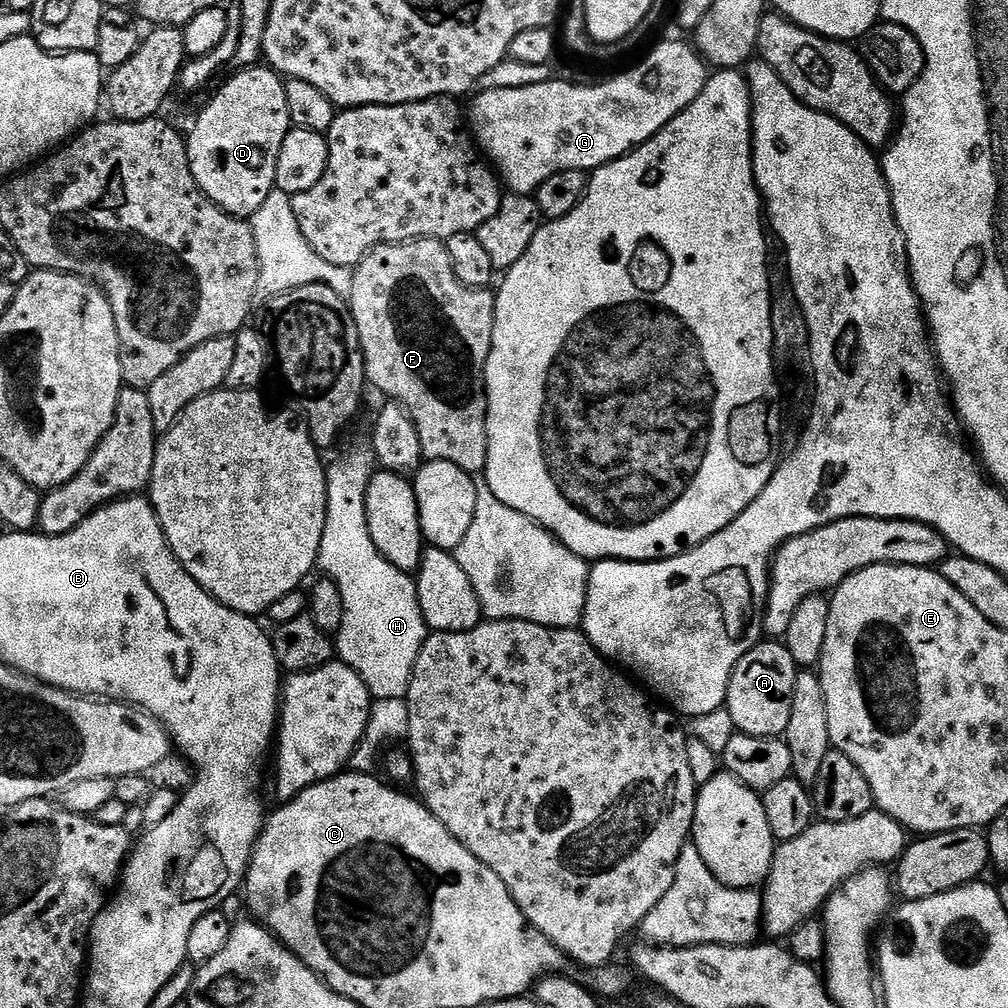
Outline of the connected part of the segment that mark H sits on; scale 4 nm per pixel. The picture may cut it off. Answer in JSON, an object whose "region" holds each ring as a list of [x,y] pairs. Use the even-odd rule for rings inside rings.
{"region":[[[371,443],[356,444],[348,448],[333,464],[327,465],[328,485],[326,486],[326,526],[322,534],[318,568],[327,579],[338,586],[342,594],[342,626],[334,636],[334,652],[339,663],[353,668],[366,682],[373,701],[380,699],[405,699],[414,670],[414,662],[428,641],[430,629],[424,620],[422,606],[418,602],[415,579],[409,573],[398,570],[374,546],[370,538],[370,526],[366,522],[366,490],[370,478],[378,470],[376,455]]]}

